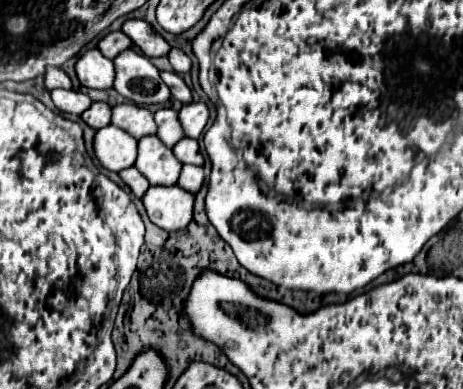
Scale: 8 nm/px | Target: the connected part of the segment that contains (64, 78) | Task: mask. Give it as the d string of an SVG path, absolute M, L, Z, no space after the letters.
M48 67L44 79L46 79L44 83L46 83L46 89L48 89L48 91L58 89L58 87L64 87L64 89L70 89L70 87L72 87L70 77L68 77L62 69L58 69L58 67Z

